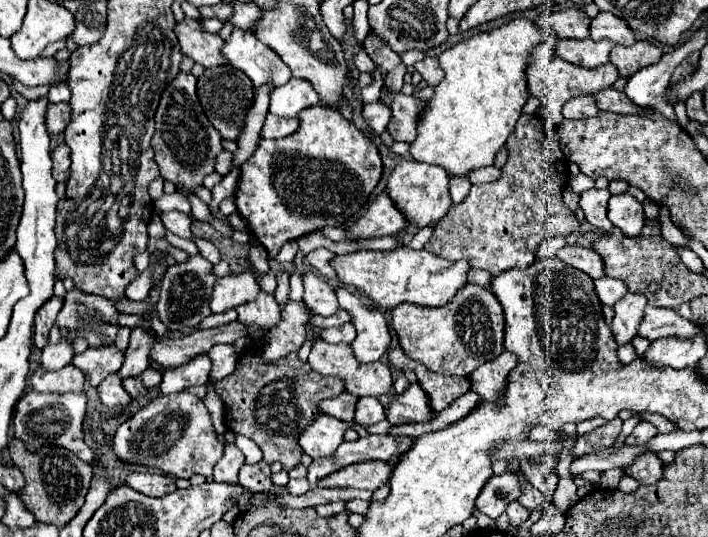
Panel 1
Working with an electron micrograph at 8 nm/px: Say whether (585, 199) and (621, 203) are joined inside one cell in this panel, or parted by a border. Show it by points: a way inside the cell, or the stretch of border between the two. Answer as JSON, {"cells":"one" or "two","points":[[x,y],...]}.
{"cells":"two","points":[[611,194],[607,205],[607,215],[608,220],[612,222],[613,227]]}

